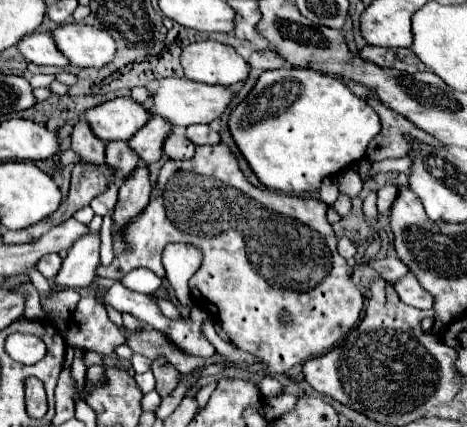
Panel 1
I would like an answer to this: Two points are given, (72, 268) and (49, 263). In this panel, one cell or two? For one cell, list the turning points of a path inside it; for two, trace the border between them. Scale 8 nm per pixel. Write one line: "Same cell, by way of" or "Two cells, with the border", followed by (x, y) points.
Two cells, with the border (52, 281), (56, 277), (56, 274), (58, 274), (59, 269), (62, 267), (63, 260)

